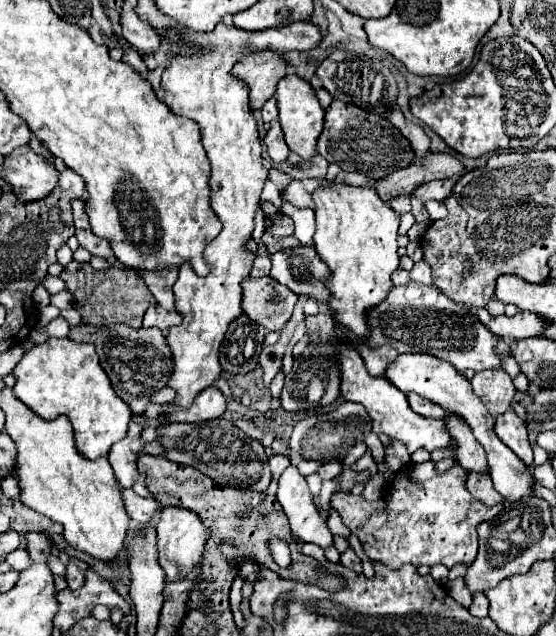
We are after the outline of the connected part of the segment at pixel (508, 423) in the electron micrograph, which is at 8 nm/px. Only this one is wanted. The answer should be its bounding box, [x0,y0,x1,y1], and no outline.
[495,409,533,469]

